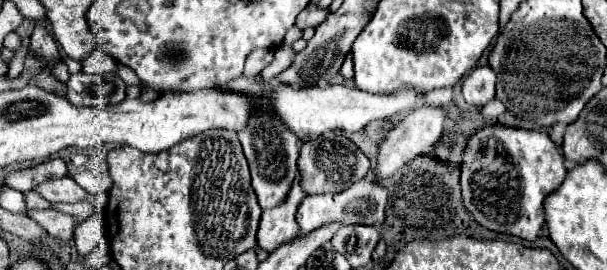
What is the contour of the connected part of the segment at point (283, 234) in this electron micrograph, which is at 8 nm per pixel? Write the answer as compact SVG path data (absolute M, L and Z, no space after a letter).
M297 176L295 186L291 188L291 198L287 202L283 202L283 206L277 206L275 210L263 212L259 230L257 230L257 244L263 250L267 250L271 254L281 244L295 238L295 234L299 232L299 226L295 222L295 210L303 198L305 198L305 194L299 186L299 176Z

